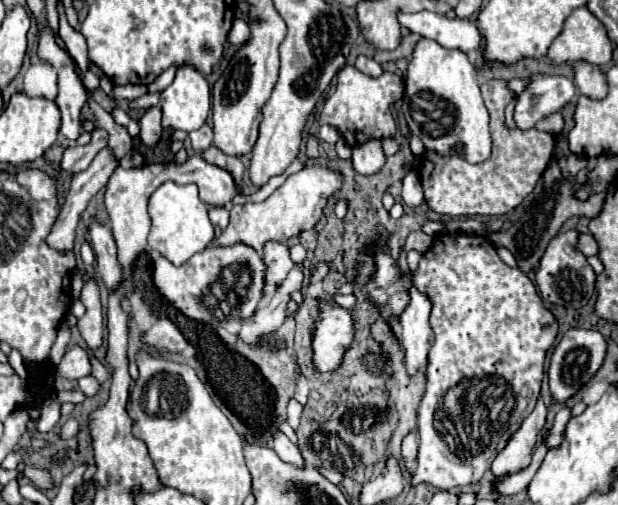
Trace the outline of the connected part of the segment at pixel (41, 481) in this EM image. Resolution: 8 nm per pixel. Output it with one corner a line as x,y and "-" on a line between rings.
19,465
19,471
25,475
25,477
29,477
39,489
47,489
47,487
51,487
51,475
47,473
47,471
41,471
41,469
37,469
37,467
29,467
29,465

